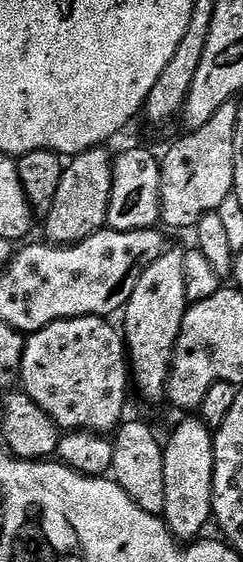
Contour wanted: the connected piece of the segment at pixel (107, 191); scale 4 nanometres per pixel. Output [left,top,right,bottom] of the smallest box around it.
[43,147,115,247]

